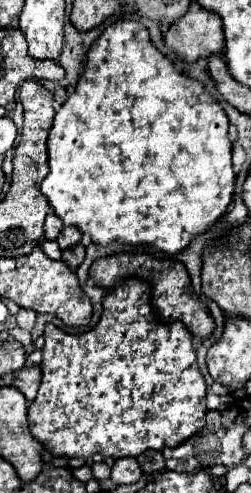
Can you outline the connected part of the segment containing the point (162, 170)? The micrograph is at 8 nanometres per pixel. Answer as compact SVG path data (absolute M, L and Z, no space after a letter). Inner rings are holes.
M119 20L103 30L103 34L91 44L87 52L85 70L77 82L77 90L67 98L67 102L57 110L53 126L49 130L49 174L41 184L41 192L45 194L47 202L55 210L55 214L67 226L77 226L83 234L89 234L95 244L107 246L111 242L125 242L125 244L149 244L163 252L177 254L189 246L189 242L215 224L229 208L233 198L233 184L235 172L231 166L231 140L229 140L229 120L217 100L205 92L203 82L189 78L175 70L173 62L163 56L151 42L149 30L137 20Z

